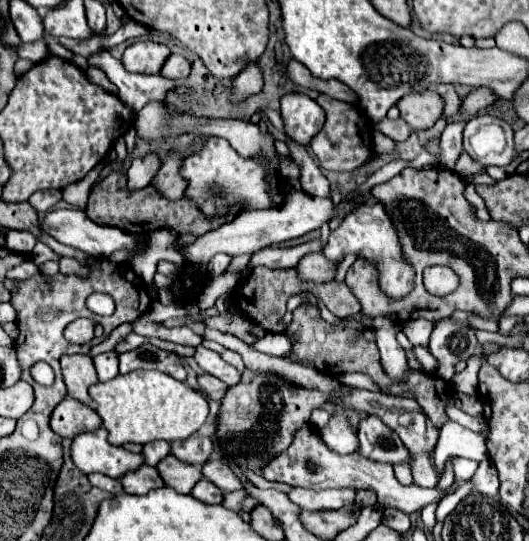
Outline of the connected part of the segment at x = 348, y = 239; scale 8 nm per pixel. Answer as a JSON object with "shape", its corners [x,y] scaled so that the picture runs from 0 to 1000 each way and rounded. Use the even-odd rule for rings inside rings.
{"shape":[[[711,372],[707,379],[684,379],[681,386],[673,386],[673,394],[662,394],[658,401],[650,401],[647,412],[639,416],[639,423],[624,431],[620,449],[609,468],[624,482],[647,482],[662,468],[677,471],[681,479],[692,479],[715,501],[718,534],[741,553],[760,553],[779,538],[783,494],[764,475],[760,457],[756,457],[752,423],[745,420],[741,405],[730,394],[730,383],[718,372]]]}

